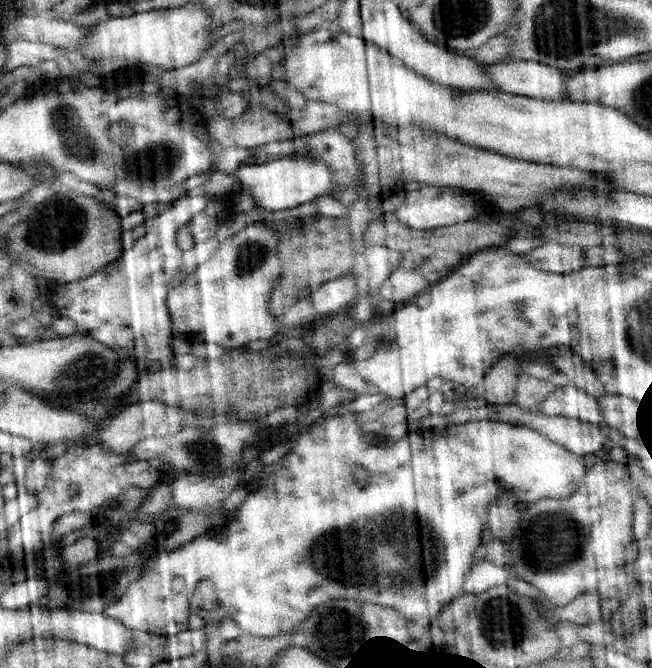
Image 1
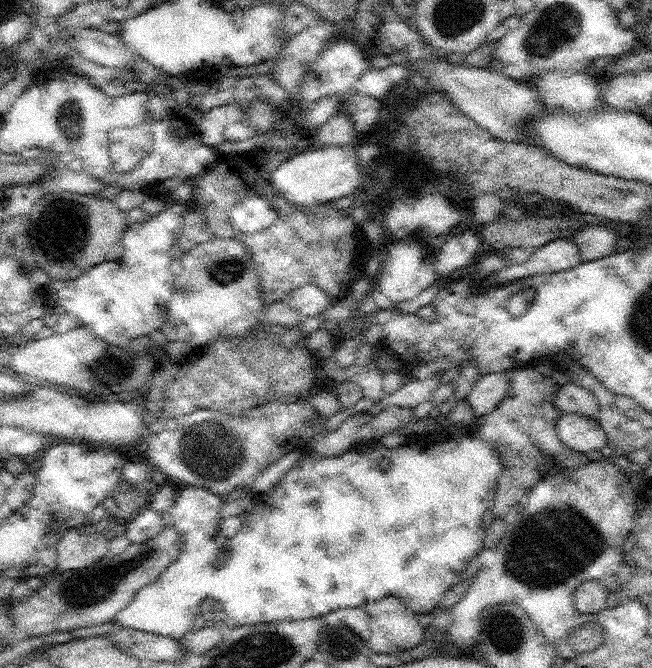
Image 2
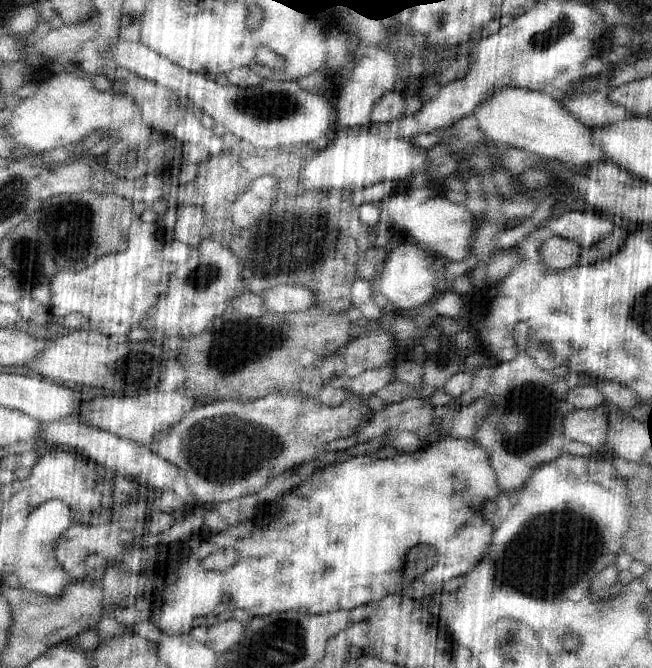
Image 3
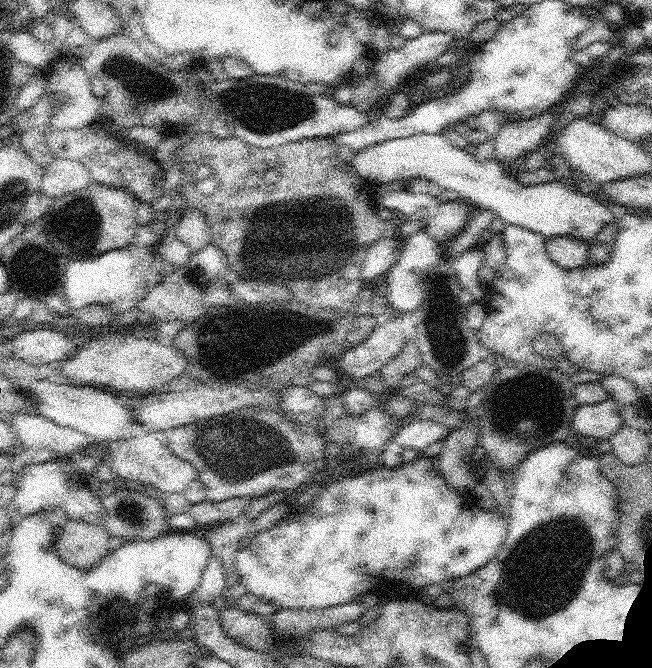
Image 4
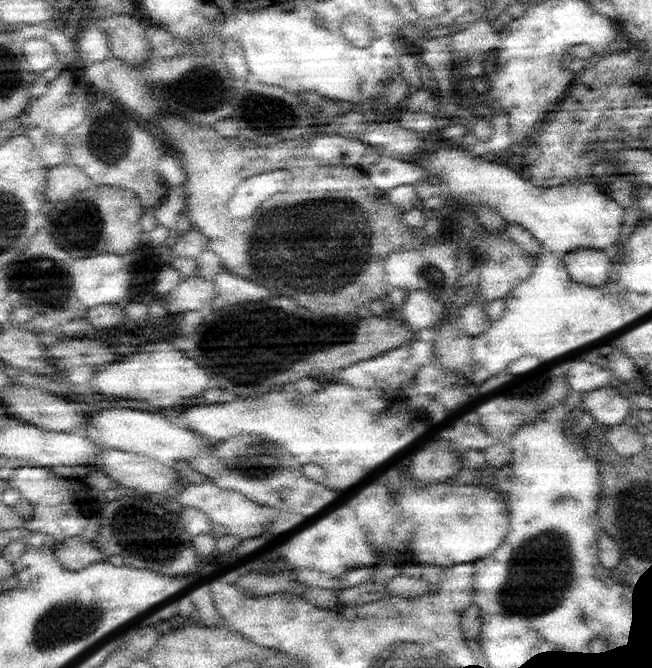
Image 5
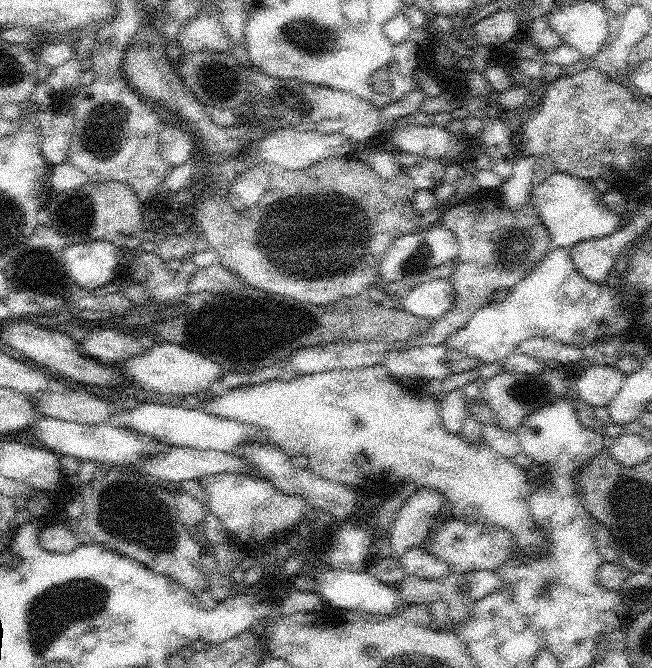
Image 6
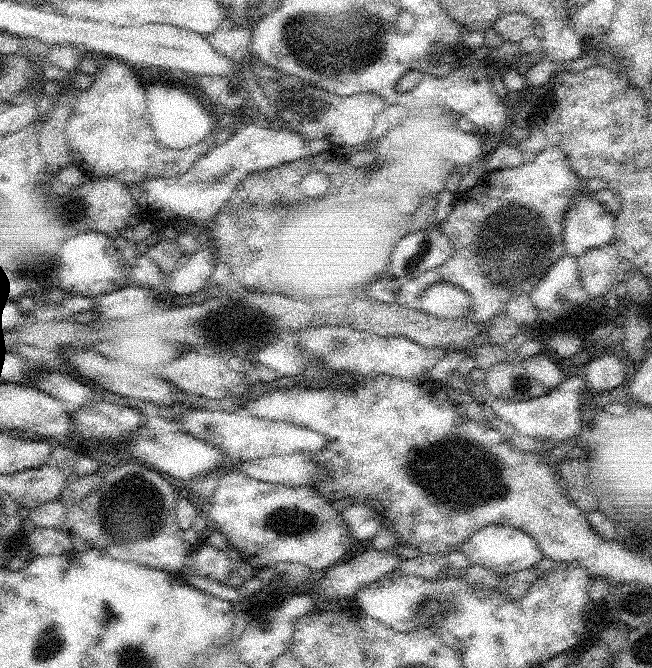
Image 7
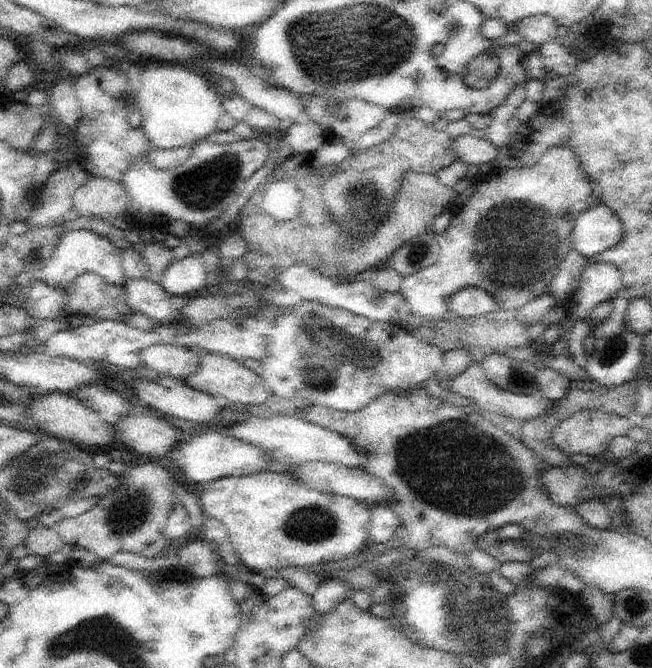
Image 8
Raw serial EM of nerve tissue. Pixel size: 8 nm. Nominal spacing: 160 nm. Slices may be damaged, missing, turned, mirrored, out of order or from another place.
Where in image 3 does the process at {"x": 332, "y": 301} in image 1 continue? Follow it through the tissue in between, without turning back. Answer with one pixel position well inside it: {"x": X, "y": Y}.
{"x": 281, "y": 299}

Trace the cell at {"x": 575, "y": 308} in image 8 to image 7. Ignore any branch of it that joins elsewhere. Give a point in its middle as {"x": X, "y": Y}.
{"x": 603, "y": 269}

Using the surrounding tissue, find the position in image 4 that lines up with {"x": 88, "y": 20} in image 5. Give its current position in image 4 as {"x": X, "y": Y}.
{"x": 87, "y": 18}

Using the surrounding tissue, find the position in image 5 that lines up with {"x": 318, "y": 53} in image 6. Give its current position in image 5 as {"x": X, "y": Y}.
{"x": 322, "y": 60}

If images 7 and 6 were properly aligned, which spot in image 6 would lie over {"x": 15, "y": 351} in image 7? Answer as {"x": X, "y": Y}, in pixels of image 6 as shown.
{"x": 15, "y": 351}

